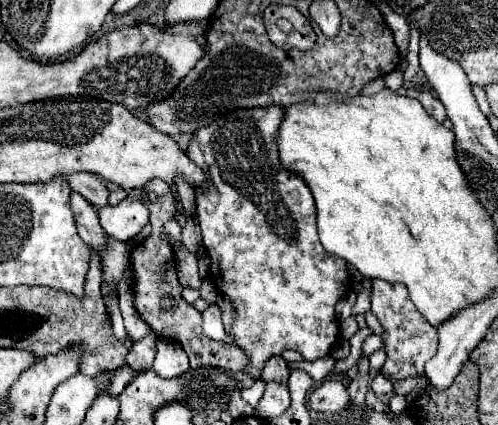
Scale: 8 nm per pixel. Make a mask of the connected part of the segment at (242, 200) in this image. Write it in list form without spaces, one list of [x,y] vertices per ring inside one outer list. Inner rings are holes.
[[[281,106],[237,110],[225,118],[217,118],[217,124],[199,128],[187,148],[189,158],[207,172],[209,188],[205,192],[197,190],[197,220],[203,244],[213,260],[211,278],[215,288],[235,308],[229,336],[233,338],[233,344],[245,350],[245,372],[253,380],[261,376],[272,356],[281,355],[284,350],[297,350],[305,360],[329,356],[339,334],[335,304],[348,293],[350,286],[347,262],[325,252],[319,242],[315,202],[309,188],[299,176],[285,172],[279,164],[277,132],[281,120]]]

